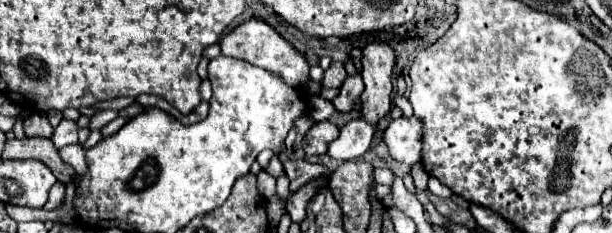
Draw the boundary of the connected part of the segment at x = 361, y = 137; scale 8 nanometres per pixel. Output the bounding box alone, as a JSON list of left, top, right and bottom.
[328,120,374,160]

